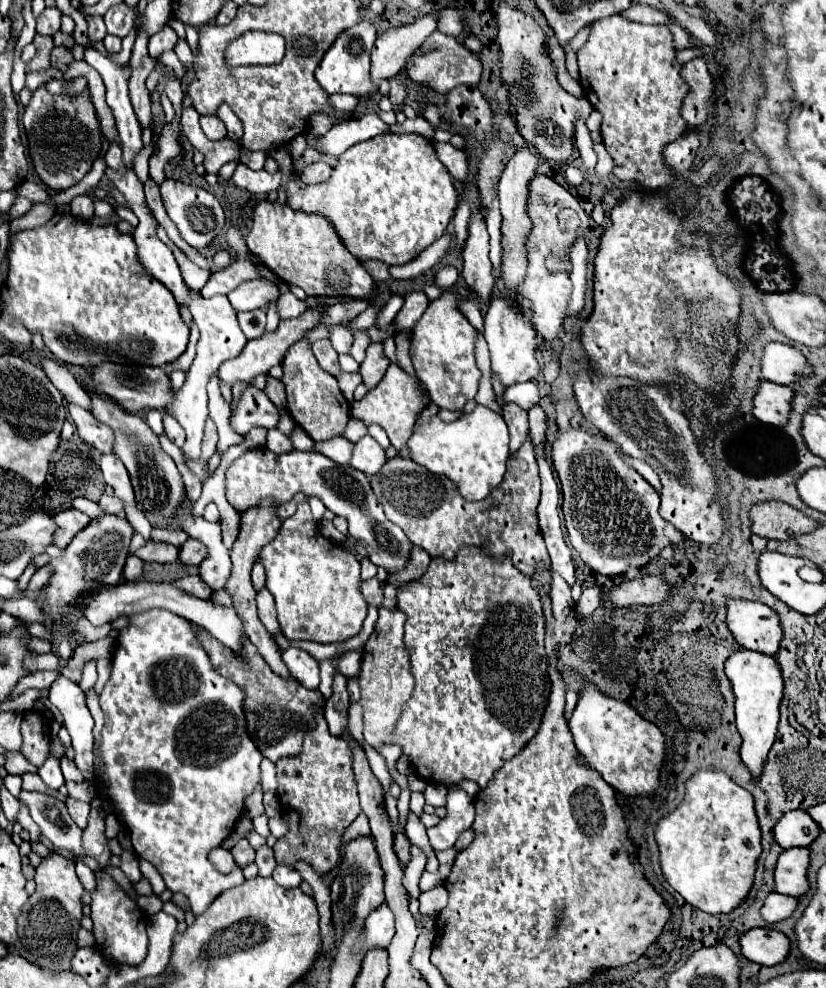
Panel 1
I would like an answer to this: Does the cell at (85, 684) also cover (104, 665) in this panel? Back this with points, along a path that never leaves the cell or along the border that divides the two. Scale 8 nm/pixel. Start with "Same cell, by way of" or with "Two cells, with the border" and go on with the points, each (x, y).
Two cells, with the border (92, 689), (95, 687), (95, 684), (99, 679), (99, 674), (97, 672), (98, 659)

